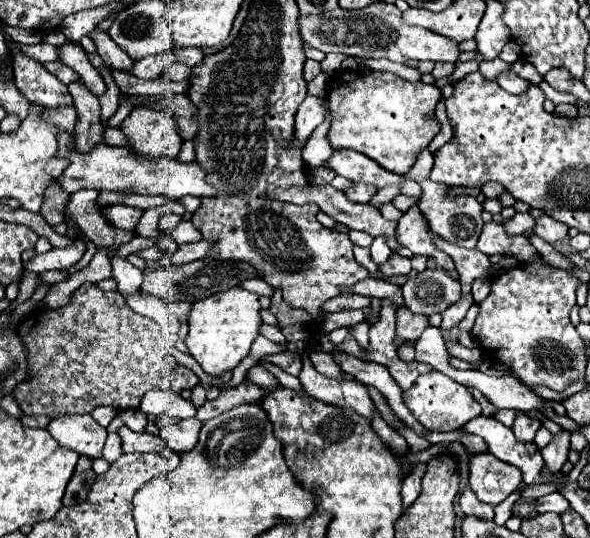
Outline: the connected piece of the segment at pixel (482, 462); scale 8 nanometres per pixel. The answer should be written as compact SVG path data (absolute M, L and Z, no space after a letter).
M493 454L471 456L469 470L469 488L489 506L501 504L521 484L521 472L509 468L509 464L501 464Z

